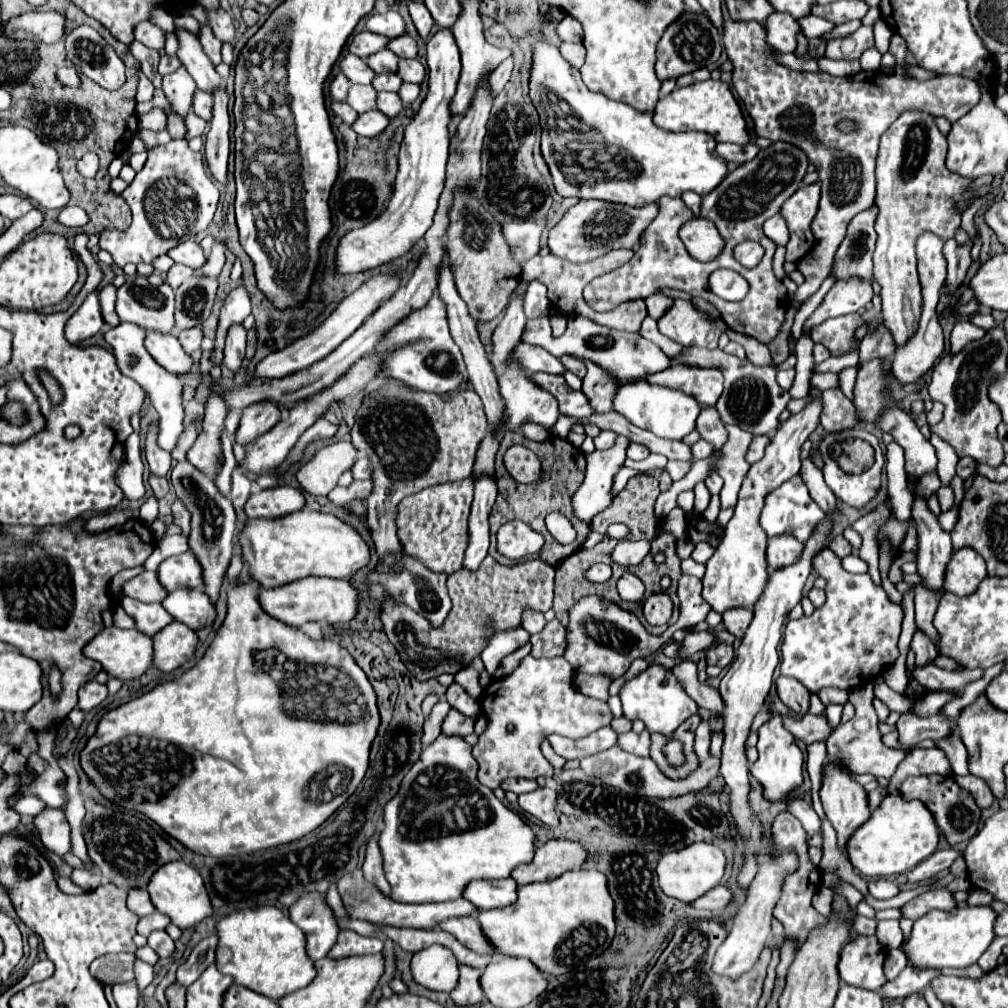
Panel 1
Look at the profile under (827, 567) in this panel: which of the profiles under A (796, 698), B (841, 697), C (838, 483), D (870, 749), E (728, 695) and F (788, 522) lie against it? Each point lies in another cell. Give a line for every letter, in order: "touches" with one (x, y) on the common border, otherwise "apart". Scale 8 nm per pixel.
A: touches (798, 681)
B: touches (832, 687)
C: apart
D: touches (859, 685)
E: touches (780, 644)
F: apart

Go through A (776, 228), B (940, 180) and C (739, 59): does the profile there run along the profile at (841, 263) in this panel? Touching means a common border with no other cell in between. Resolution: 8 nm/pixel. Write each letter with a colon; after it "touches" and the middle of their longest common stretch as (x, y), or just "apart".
A: apart
B: touches (875, 242)
C: touches (845, 235)

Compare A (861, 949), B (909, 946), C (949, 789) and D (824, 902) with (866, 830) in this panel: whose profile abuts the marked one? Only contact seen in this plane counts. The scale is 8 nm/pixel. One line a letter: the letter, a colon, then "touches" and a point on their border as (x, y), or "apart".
A: apart
B: apart
C: touches (927, 810)
D: apart

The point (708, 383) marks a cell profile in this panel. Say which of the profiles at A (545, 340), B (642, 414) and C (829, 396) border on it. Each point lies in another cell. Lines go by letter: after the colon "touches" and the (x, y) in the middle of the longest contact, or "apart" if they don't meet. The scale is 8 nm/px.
A: touches (659, 371)
B: touches (676, 389)
C: apart

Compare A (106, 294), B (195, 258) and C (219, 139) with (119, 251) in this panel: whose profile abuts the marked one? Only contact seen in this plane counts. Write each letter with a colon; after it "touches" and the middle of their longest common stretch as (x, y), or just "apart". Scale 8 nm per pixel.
A: apart
B: touches (175, 246)
C: touches (207, 169)

